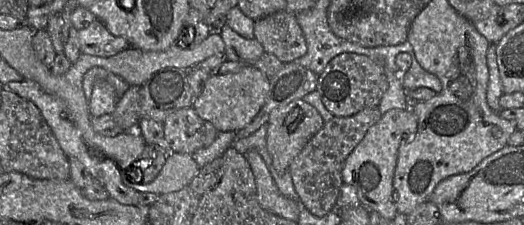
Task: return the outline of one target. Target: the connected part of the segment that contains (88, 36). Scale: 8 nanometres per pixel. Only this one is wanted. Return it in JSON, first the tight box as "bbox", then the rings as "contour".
{"bbox":[77,20,130,57],"contour":[[[99,20],[78,30],[77,39],[81,53],[100,57],[110,57],[130,47],[125,38],[114,36]]]}

